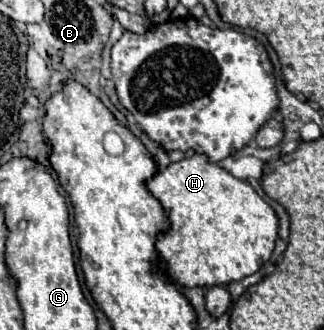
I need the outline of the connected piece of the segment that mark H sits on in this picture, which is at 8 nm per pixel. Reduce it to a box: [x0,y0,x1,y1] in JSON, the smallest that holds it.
[148,154,278,288]

